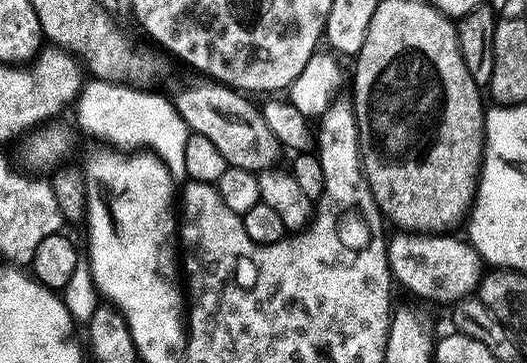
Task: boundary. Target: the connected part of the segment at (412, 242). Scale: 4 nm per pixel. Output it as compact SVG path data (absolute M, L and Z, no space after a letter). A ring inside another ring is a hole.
M400 231L396 236L387 240L388 267L392 270L393 280L400 283L408 291L413 291L420 299L433 299L436 303L451 305L460 299L467 299L480 286L480 276L484 274L486 267L478 252L472 248L472 244L463 238L455 239L452 233L413 233Z

